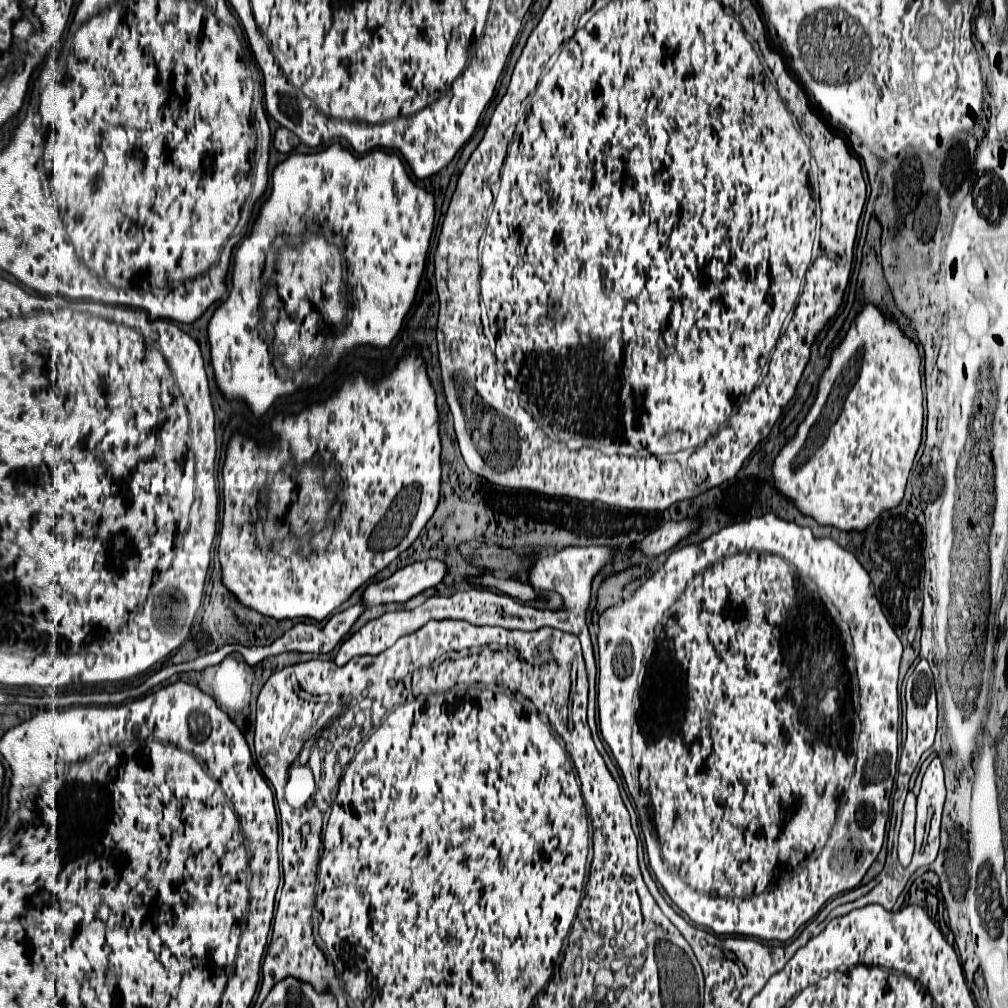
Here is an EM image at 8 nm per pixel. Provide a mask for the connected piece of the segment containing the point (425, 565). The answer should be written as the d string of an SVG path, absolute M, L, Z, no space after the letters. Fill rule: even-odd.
M420 561L398 569L392 577L370 583L362 593L364 607L376 607L384 603L406 603L414 595L430 589L442 581L446 567L442 561Z

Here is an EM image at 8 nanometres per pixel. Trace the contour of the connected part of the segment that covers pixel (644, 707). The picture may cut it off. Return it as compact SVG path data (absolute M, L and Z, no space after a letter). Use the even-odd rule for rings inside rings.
M766 513L766 515L762 515L762 517L754 517L754 519L750 519L750 521L742 521L742 523L734 523L734 525L728 525L728 527L724 527L724 529L720 529L720 531L718 531L718 533L714 533L714 535L712 535L712 537L708 537L708 539L706 539L706 541L702 541L702 543L700 543L700 545L686 545L686 547L682 547L682 549L676 549L676 551L672 551L672 553L670 553L670 557L668 557L668 559L666 559L666 563L664 563L664 565L662 565L662 567L660 567L660 569L658 569L658 571L656 571L656 573L654 573L654 575L652 575L652 577L650 577L650 579L648 579L648 581L646 581L646 583L644 583L644 585L642 585L642 587L640 587L640 589L638 589L638 591L636 591L636 593L634 593L634 595L632 595L632 597L630 597L630 599L628 599L628 601L624 601L624 603L620 603L620 605L616 605L616 607L610 607L610 609L606 609L606 611L604 611L604 613L602 613L602 617L600 617L600 631L598 631L598 649L600 649L600 659L598 659L598 715L600 715L600 733L602 733L602 737L604 737L604 741L606 741L606 743L608 743L608 745L610 745L610 749L612 749L612 755L614 755L614 759L616 759L616 763L618 763L618 767L620 767L620 771L622 771L622 776L623 776L623 779L624 779L624 781L625 781L625 784L626 784L626 786L627 786L627 789L628 789L628 791L629 791L629 794L630 794L630 795L631 795L631 797L632 797L632 801L634 801L634 805L636 805L636 813L638 813L638 819L640 819L640 821L650 821L650 829L654 829L654 835L646 835L646 841L644 841L644 845L646 845L646 855L648 855L648 863L650 863L650 869L652 869L652 871L654 871L654 873L653 873L653 872L650 872L650 877L652 877L652 879L654 879L654 883L656 883L656 887L658 887L658 891L660 891L660 895L662 895L662 897L664 897L664 899L666 899L666 903L668 903L668 905L670 905L670 907L672 907L672 909L674 909L674 911L676 911L676 913L678 913L678 915L681 915L681 912L682 912L682 911L684 911L684 913L686 913L686 915L688 915L688 917L690 917L690 921L692 921L692 923L696 923L696 925L700 925L700 927L706 927L706 929L712 929L712 931L714 931L714 933L716 933L716 935L744 935L744 937L760 937L760 939L768 939L768 941L770 941L770 939L778 939L778 941L788 941L788 939L790 939L790 937L792 937L792 935L794 935L794 933L796 933L796 931L798 931L798 929L800 929L800 927L802 927L802 925L804 925L804 923L808 923L808 921L810 921L810 919L812 919L812 917L814 917L814 915L816 915L816 913L818 913L818 911L820 911L820 909L822 909L822 907L824 907L824 905L826 905L826 906L825 906L825 907L824 907L824 908L823 908L823 909L822 909L822 910L821 910L821 911L820 911L820 912L819 912L819 913L818 913L818 915L817 915L817 916L816 916L816 917L815 917L815 918L814 918L814 919L813 919L813 920L812 920L812 921L810 921L810 922L813 922L813 921L815 921L815 926L816 926L816 925L818 925L818 924L819 924L819 923L821 923L821 922L823 922L823 921L824 921L824 920L825 920L825 919L826 919L826 917L827 917L827 916L828 916L828 915L829 915L829 913L830 913L830 912L831 912L831 911L832 911L832 910L833 910L833 909L834 909L834 908L836 908L836 907L838 907L838 906L834 906L834 907L832 907L832 903L833 903L833 901L832 901L832 902L830 902L830 903L828 903L828 901L830 901L830 899L832 899L832 897L836 897L836 895L840 895L840 893L844 893L844 891L850 891L850 889L854 889L854 887L856 887L856 885L858 885L858 883L860 883L860 881L862 881L862 877L864 877L864 873L866 873L866 871L868 871L868 867L870 867L870 865L872 865L872 863L874 863L874 859L876 859L876 857L878 857L878 853L880 853L880 849L882 849L882 843L884 843L884 833L886 833L886 821L888 821L888 815L890 815L890 791L892 791L892 785L894 785L894 777L896 777L896 769L898 769L898 749L900 749L900 744L901 744L901 743L902 743L902 744L903 744L903 743L904 743L904 741L905 741L905 740L900 740L900 739L898 739L898 733L901 733L901 736L902 736L902 737L906 737L906 735L907 735L907 732L906 732L906 731L907 731L907 724L906 724L906 721L905 721L905 712L906 712L906 705L901 705L901 703L900 703L900 697L898 697L898 665L900 665L900 655L902 655L902 643L900 643L900 639L898 639L898 635L896 635L896 633L894 633L894 629L892 629L892 625L890 625L890 623L888 623L888 619L886 619L886 615L884 615L884 613L882 613L882 607L880 607L880 603L878 603L878 599L876 599L876 597L874 597L874 595L872 595L872 591L870 591L870 575L868 575L868 573L866 573L866 569L864 569L864 567L862 567L862 565L860 565L860 563L858 563L858 559L856 559L856 557L854 557L854 555L852 555L852 553L850 553L850 551L846 551L846 549L842 549L842 547L840 547L840 545L838 545L838 543L836 543L836 541L834 541L834 539L826 539L826 537L814 537L814 535L812 535L812 531L810 531L810 527L800 527L800 525L796 525L796 523L790 523L790 521L784 521L784 519L778 519L778 517L776 517L776 515L772 515L772 513ZM690 581L698 581L698 587L692 587L692 589L694 589L694 593L702 593L702 585L706 585L706 601L710 601L710 603L688 603L688 599L678 599L678 597L682 597L682 589L686 589L686 585L690 585ZM814 583L818 583L818 587L820 587L820 589L824 589L824 591L826 591L826 595L828 595L828 597L830 597L830 599L832 599L832 603L834 603L834 605L836 605L836 607L838 607L838 609L836 609L836 607L834 607L834 605L832 605L832 603L830 603L830 599L828 599L828 597L826 597L826 595L824 595L824 593L822 593L822 591L820 591L820 589L818 589L818 587L816 587L816 585L814 585ZM842 783L844 783L844 787L846 787L846 785L848 785L848 789L846 789L846 791L844 791L844 803L842 803L842 807L840 807L840 795L842 795Z

